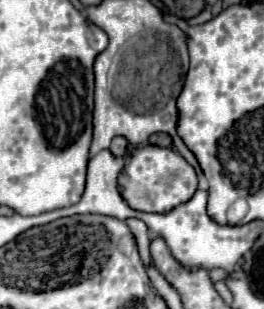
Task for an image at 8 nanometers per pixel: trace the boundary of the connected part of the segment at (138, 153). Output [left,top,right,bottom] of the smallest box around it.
[117,146,197,214]

